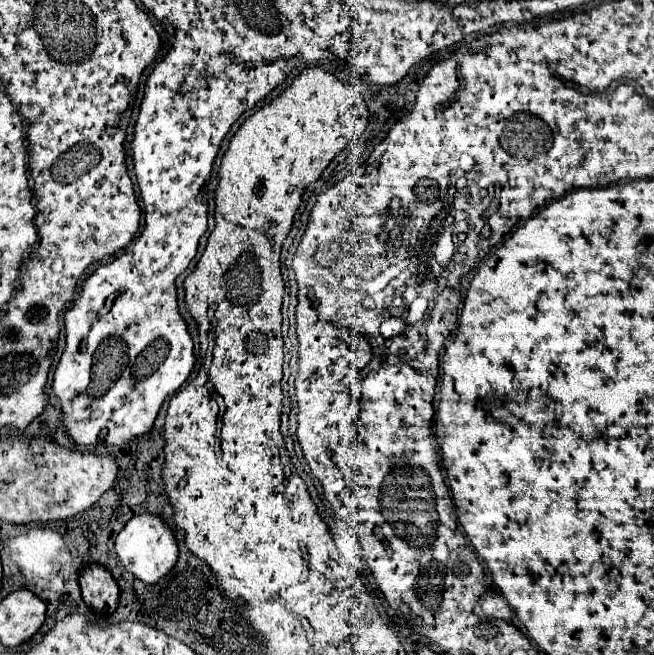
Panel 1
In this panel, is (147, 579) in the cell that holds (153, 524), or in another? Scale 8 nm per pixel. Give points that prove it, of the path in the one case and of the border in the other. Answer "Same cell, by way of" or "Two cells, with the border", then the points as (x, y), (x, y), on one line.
Same cell, by way of (145, 524)

